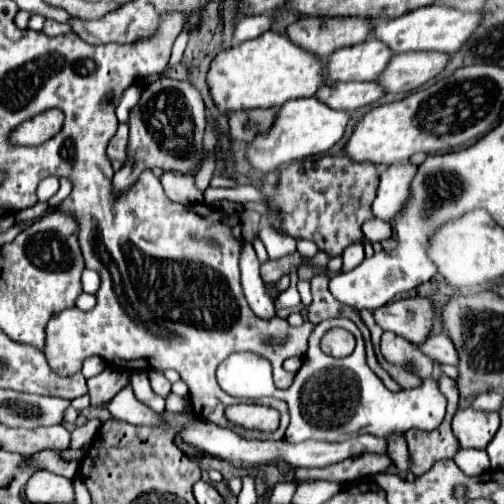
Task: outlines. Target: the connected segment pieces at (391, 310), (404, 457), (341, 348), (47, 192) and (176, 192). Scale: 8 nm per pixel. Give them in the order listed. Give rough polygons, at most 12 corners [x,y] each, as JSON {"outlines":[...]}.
{"outlines":[[[427,298],[389,302],[373,310],[379,328],[413,344],[433,326]],[[387,436],[387,452],[401,472],[409,472],[405,436]],[[334,328],[322,337],[320,348],[331,356],[348,356],[355,338]],[[57,176],[41,180],[37,200],[47,202],[59,190]],[[165,172],[165,192],[181,204],[203,202],[193,174]]]}

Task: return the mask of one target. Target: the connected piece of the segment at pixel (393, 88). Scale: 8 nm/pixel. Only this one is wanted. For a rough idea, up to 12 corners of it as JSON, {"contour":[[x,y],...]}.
{"contour":[[443,52],[393,56],[377,84],[413,92],[447,64]]}

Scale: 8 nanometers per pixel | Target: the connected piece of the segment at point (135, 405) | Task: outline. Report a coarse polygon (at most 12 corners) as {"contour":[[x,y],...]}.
{"contour":[[127,384],[107,406],[117,420],[159,426],[159,414]]}

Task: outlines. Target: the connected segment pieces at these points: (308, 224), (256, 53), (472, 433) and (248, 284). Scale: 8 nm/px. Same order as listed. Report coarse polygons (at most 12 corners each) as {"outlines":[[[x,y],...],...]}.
{"outlines":[[[345,156],[281,168],[267,222],[331,258],[365,240],[379,184]],[[275,32],[207,70],[223,114],[313,96],[321,60]],[[457,410],[461,448],[485,450],[499,428],[497,412]],[[249,242],[243,244],[239,268],[251,310],[273,318],[259,276],[259,260]]]}

